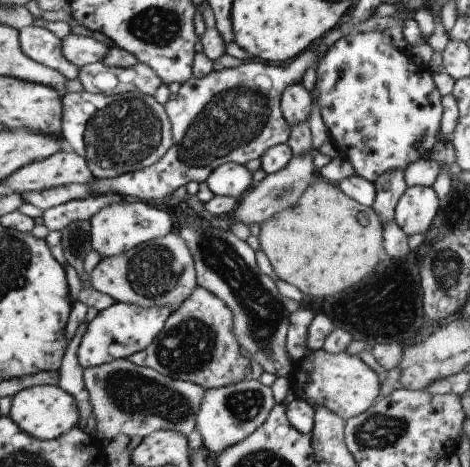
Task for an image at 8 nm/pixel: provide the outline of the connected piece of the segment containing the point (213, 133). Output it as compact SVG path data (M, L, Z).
M317 49L304 52L287 65L271 64L254 59L243 62L237 68L216 69L206 77L192 77L178 91L175 100L168 101L165 106L173 123L174 145L158 163L150 167L116 176L115 178L94 178L93 191L96 194L122 194L126 199L138 199L151 205L163 205L182 185L186 187L190 181L206 182L221 165L234 162L246 165L252 159L261 157L271 147L288 143L291 136L291 125L285 118L281 103L288 87L301 82L308 67L317 62Z

